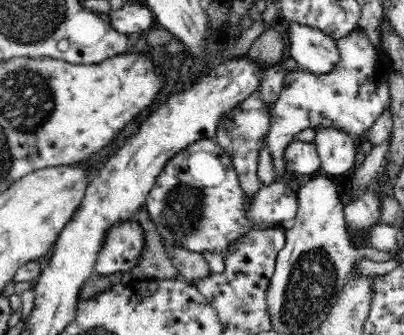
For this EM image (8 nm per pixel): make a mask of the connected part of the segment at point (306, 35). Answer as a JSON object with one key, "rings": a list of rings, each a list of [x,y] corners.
{"rings":[[[281,22],[281,29],[289,39],[289,53],[301,70],[326,74],[340,62],[336,41],[324,32],[297,22]]]}

